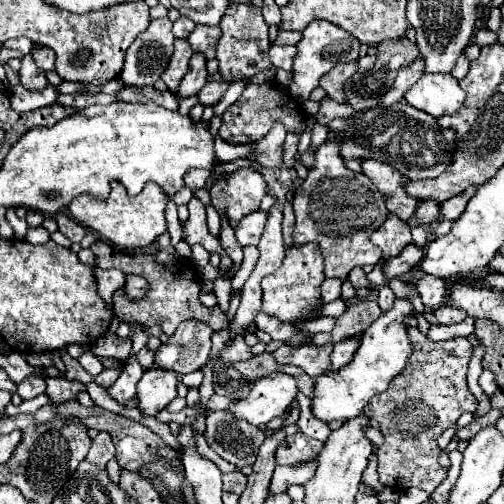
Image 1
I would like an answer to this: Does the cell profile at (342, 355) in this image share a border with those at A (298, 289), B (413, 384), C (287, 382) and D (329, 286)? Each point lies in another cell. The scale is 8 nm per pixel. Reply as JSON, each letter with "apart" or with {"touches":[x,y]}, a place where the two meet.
{"A":"apart","B":"apart","C":"apart","D":"apart"}

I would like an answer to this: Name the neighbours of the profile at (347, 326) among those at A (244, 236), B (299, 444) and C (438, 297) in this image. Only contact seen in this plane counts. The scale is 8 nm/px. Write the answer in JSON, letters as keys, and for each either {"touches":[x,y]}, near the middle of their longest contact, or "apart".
{"A":"apart","B":"apart","C":"apart"}

